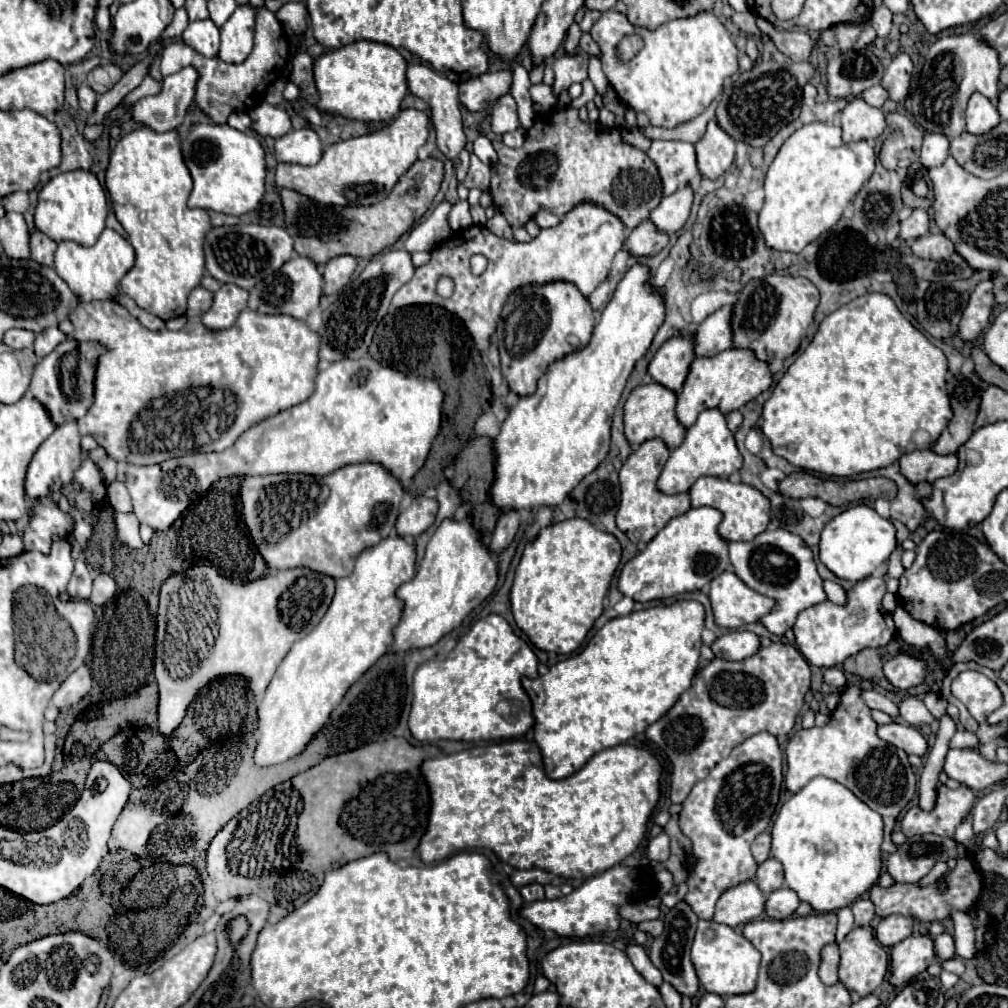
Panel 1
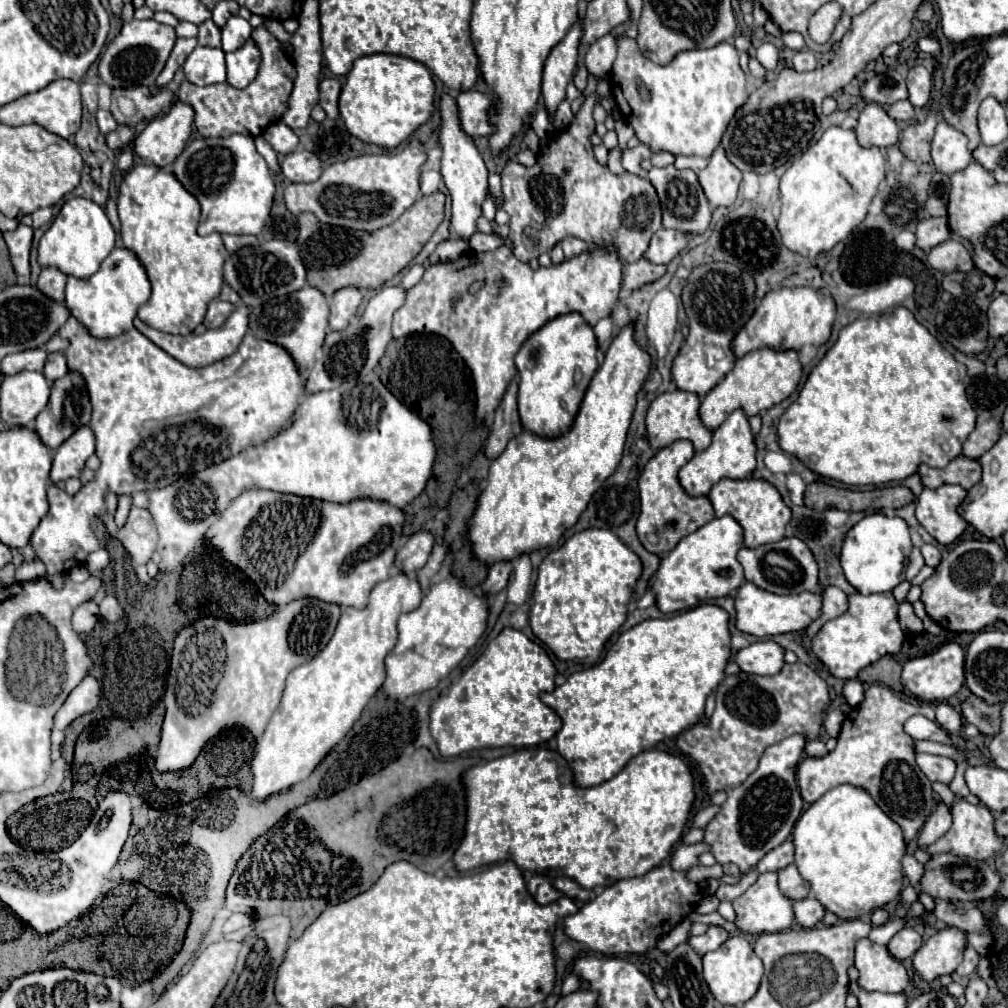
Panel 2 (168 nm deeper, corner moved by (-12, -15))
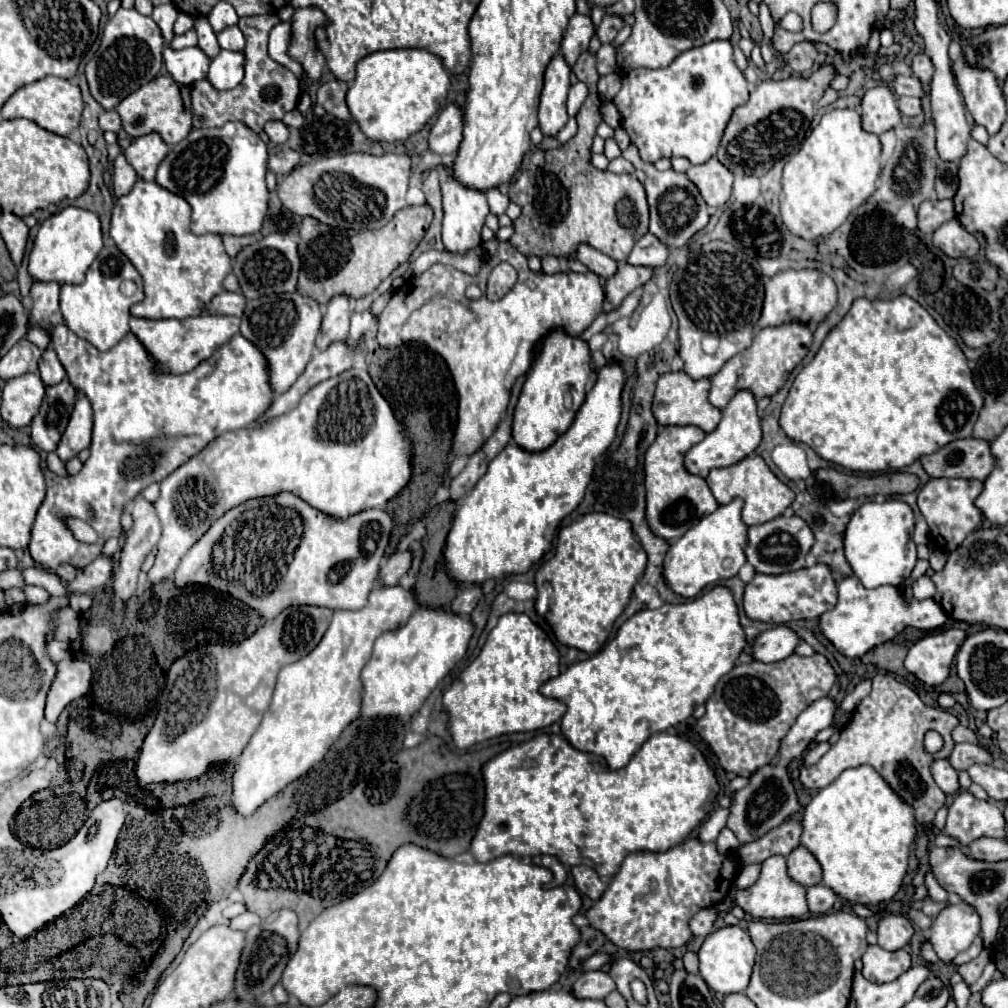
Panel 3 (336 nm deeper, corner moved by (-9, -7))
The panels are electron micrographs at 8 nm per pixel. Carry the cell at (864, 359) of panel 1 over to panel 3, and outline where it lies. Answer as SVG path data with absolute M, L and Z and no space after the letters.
M906 294L890 298L890 300L858 298L858 300L852 302L852 308L842 318L842 322L830 330L830 334L826 336L822 348L814 356L814 360L808 366L804 366L802 372L796 376L796 380L790 388L790 394L788 394L786 402L782 404L780 426L788 434L788 438L792 438L794 442L804 442L808 446L814 446L816 452L828 462L840 464L840 466L844 466L848 470L856 470L856 472L888 472L888 470L900 470L904 466L910 466L920 456L934 454L938 448L946 446L952 440L968 438L972 434L972 428L974 428L974 422L978 418L978 412L980 412L982 404L984 404L984 398L978 392L978 388L974 386L972 370L968 366L968 360L966 360L964 352L960 350L958 342L954 338L950 338L938 326L938 322L928 314L928 310L924 310L916 300L912 300Z

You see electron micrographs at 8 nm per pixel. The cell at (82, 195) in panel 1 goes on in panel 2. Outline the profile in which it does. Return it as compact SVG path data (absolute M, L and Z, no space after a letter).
M75 196L63 204L55 216L49 230L39 240L39 264L55 266L65 274L73 276L91 276L99 270L101 262L115 248L115 230L105 214L105 210L89 198Z

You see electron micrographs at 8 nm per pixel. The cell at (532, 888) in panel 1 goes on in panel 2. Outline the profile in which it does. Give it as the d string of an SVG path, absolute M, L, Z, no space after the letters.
M535 874L535 876L529 880L527 890L529 890L529 894L533 896L533 900L535 900L537 904L541 904L541 906L551 904L551 902L555 902L555 900L561 898L561 892L557 892L557 890L551 886L551 882L549 882L547 876L537 876L537 874Z

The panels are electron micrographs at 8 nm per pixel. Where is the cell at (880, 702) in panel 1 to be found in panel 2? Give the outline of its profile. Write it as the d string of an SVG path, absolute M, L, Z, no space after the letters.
M911 716L907 722L905 722L905 732L911 736L911 738L921 738L921 740L933 740L933 742L943 742L943 744L949 744L949 736L945 730L941 730L935 722L927 720L925 716Z

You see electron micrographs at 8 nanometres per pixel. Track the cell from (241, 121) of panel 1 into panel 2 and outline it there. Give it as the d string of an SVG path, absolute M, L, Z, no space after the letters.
M257 136L257 138L255 138L255 144L257 144L257 152L267 160L271 172L277 174L277 172L279 172L279 164L277 164L277 152L273 150L273 146L271 146L263 136Z

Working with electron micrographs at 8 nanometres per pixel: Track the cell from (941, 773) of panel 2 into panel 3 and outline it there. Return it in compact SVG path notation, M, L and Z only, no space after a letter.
M936 760L932 764L932 776L944 794L956 794L960 790L958 772L950 766L948 760Z

